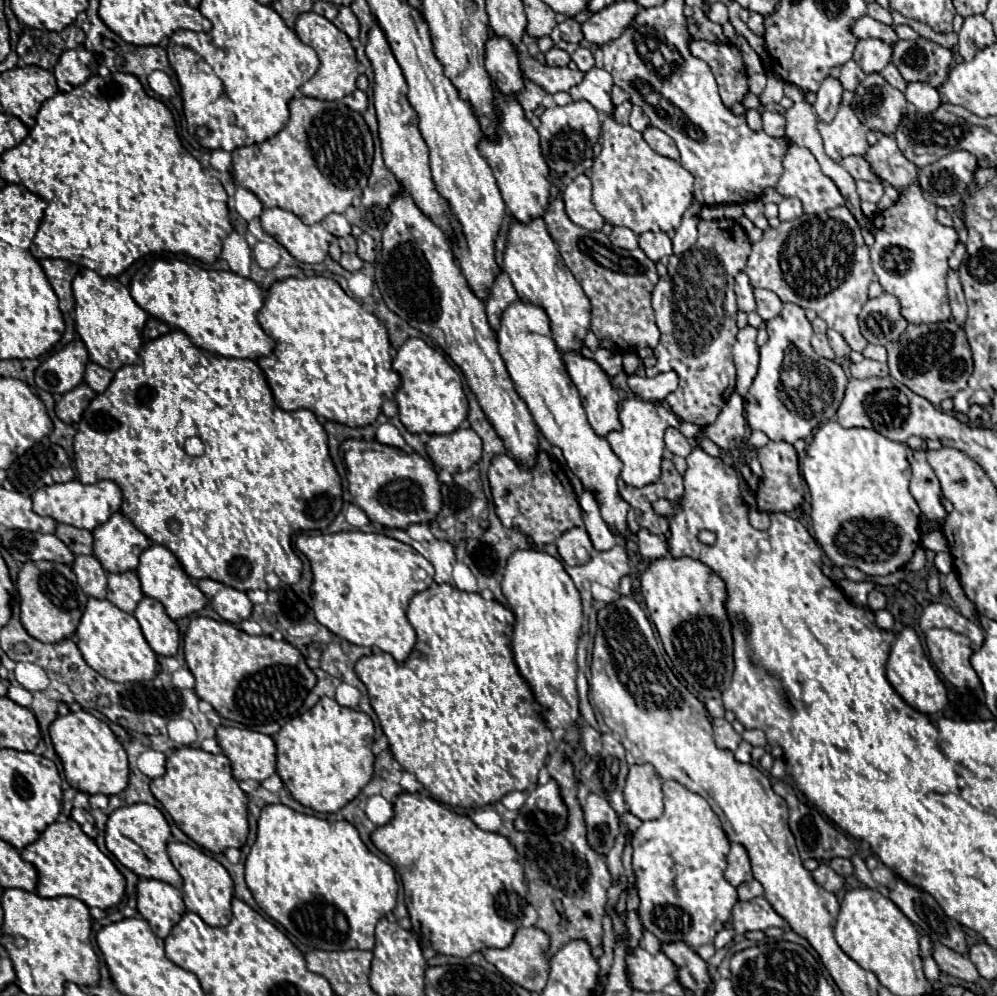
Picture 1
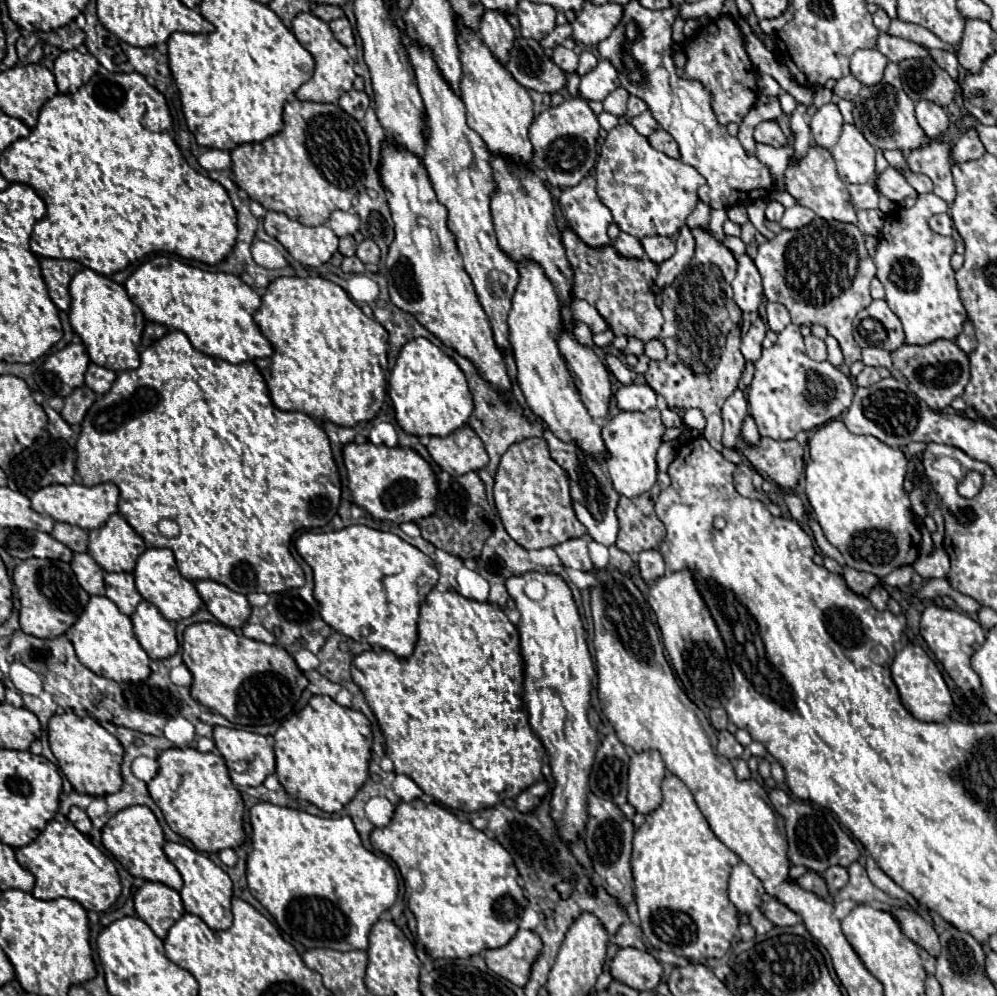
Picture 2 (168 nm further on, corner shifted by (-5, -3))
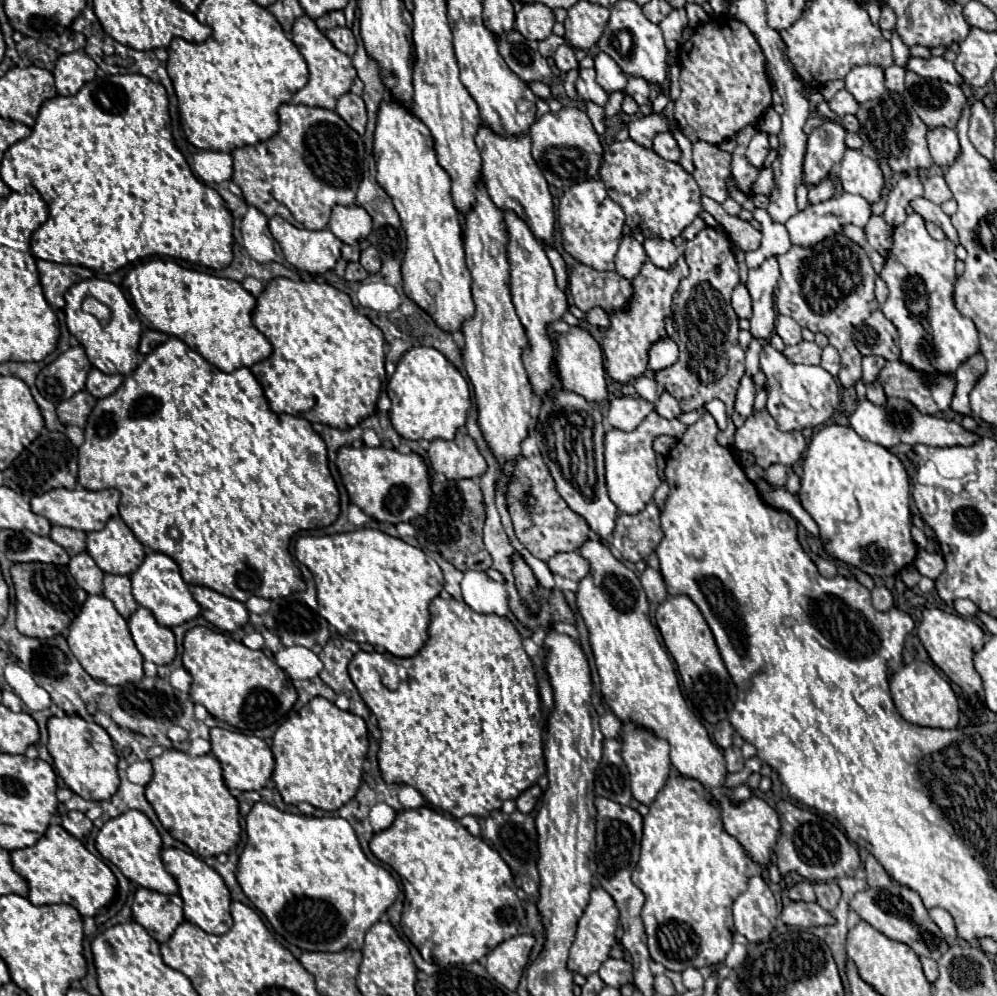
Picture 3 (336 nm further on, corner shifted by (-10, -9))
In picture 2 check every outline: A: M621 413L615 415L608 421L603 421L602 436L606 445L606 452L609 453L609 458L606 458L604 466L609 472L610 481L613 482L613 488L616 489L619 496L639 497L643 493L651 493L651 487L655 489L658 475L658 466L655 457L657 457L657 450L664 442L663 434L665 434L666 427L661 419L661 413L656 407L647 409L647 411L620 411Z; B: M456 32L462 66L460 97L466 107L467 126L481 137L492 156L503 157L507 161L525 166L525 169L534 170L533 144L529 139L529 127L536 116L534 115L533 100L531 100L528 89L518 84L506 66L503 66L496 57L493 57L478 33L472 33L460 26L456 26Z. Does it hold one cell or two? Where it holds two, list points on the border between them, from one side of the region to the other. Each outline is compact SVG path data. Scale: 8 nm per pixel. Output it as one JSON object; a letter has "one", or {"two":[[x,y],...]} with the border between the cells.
{"A":"one","B":"one"}

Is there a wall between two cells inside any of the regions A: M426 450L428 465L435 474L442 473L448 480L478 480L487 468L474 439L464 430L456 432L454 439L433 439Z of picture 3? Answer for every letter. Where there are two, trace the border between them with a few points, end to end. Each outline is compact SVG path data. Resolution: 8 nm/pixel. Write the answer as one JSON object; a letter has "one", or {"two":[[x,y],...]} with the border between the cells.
{"A":"one"}

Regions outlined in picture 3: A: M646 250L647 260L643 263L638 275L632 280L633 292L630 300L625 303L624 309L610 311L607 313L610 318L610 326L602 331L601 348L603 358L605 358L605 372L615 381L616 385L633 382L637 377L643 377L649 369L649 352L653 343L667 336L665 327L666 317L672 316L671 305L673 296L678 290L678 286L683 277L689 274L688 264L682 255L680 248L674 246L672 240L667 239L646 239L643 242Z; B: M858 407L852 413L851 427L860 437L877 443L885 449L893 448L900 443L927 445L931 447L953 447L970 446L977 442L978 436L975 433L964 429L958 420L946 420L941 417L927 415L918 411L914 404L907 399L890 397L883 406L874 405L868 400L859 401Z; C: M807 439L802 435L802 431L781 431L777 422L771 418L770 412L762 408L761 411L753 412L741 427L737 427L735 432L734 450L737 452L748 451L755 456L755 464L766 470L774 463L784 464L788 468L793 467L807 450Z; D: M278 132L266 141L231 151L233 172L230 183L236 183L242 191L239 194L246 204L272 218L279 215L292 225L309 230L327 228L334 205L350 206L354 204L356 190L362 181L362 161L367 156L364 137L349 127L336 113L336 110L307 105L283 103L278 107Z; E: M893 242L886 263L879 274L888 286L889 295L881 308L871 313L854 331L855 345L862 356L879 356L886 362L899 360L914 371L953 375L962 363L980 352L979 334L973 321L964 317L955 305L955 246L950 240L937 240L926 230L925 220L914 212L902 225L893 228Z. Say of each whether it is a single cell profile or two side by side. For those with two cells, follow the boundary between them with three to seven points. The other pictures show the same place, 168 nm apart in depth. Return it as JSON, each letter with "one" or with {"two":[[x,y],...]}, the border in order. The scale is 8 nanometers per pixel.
{"A":{"two":[[681,254],[674,264],[668,268],[662,268],[649,259],[647,260]]},"B":"one","C":"one","D":"one","E":{"two":[[881,308],[881,312],[895,326],[900,351],[899,360]]}}

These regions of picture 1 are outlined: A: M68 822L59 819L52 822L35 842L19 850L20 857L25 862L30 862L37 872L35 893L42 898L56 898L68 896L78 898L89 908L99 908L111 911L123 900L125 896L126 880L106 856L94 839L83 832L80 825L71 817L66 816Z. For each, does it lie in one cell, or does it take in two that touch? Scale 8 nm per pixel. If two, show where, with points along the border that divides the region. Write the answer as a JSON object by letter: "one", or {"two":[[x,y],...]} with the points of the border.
{"A":"one"}

